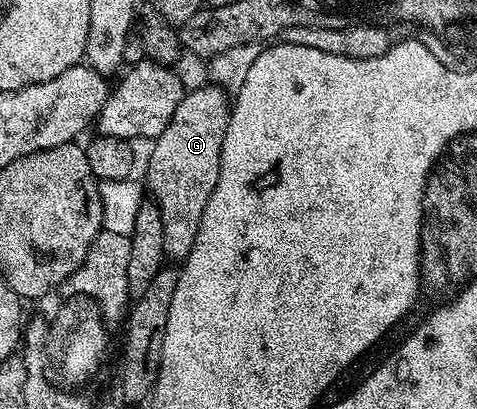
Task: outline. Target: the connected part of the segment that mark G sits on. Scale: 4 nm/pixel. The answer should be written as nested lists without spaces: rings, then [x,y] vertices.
[[[190,87],[185,97],[175,106],[173,121],[151,144],[149,152],[149,188],[153,191],[159,214],[163,218],[163,250],[173,262],[184,262],[195,246],[203,209],[215,182],[219,182],[219,162],[223,138],[231,111],[231,96],[224,88]]]

